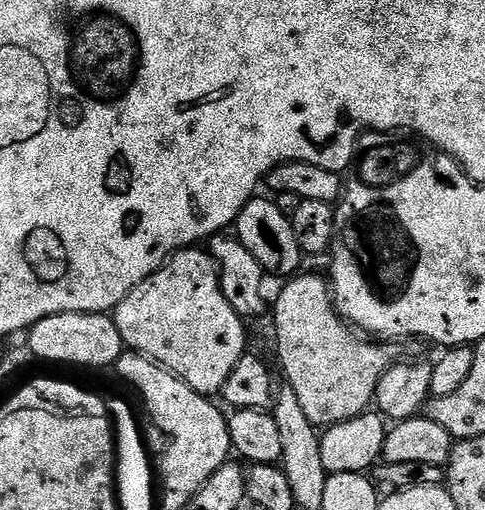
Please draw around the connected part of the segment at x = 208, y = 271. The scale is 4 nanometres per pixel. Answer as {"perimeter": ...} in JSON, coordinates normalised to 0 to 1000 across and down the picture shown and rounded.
{"perimeter":[[[419,484],[371,488],[355,496],[322,535],[307,539],[307,547],[258,578],[254,592],[233,608],[233,627],[264,686],[338,716],[357,735],[390,751],[398,767],[421,775],[458,773],[464,743],[472,743],[472,727],[489,720],[511,682],[509,653],[501,647],[503,624],[493,622],[480,602],[472,602],[472,586],[464,586],[456,571],[452,524],[441,504]]]}

